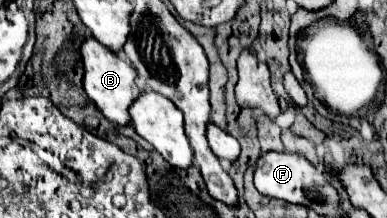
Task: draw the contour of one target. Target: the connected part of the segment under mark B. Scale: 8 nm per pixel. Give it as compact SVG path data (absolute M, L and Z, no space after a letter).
M88 36L82 40L80 56L84 64L84 90L88 98L98 106L98 110L114 124L130 124L128 108L138 98L140 88L134 84L136 70L130 62L126 62L122 56L114 54L108 46L98 42L94 36Z

